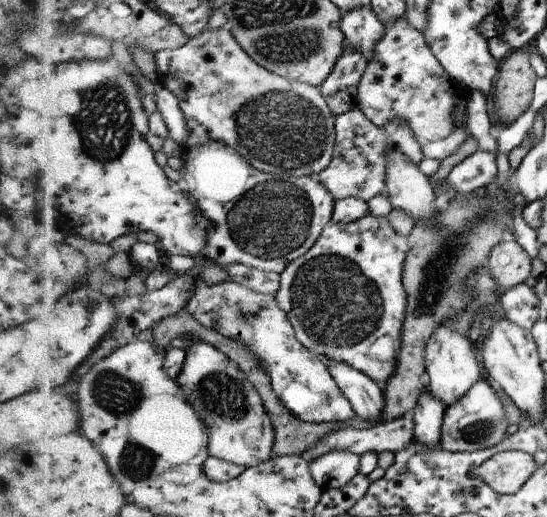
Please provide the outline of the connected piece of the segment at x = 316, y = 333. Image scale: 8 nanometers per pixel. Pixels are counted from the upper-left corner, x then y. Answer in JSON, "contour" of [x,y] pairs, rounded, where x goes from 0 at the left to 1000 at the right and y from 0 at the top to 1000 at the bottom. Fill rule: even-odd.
{"contour":[[[673,412],[647,429],[603,429],[596,435],[580,472],[523,520],[516,557],[506,569],[516,596],[530,609],[545,658],[578,691],[629,700],[702,747],[720,729],[728,681],[735,673],[735,634],[748,588],[748,573],[733,542],[742,491],[748,491],[746,462],[713,437],[707,420],[687,422]]]}

